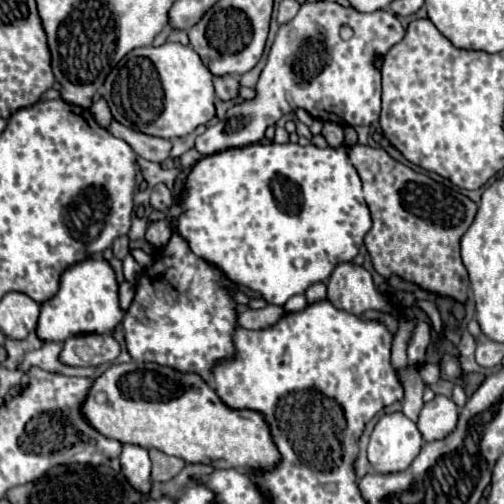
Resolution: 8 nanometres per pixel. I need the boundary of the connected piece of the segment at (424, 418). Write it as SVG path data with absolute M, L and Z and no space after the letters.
M435 395L433 401L423 405L417 427L425 441L437 441L453 433L457 421L459 421L459 407L451 399Z

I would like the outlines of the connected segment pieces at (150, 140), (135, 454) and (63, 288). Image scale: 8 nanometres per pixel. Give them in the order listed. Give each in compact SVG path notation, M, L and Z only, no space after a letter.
M111 121L109 133L113 133L115 137L127 141L139 157L143 157L147 161L153 161L153 163L163 163L171 153L171 141L169 139L137 133L137 131L133 131L133 129L117 123L117 121Z
M123 445L121 471L137 493L147 495L151 491L153 479L151 479L151 459L147 449L137 445Z
M89 259L63 273L57 295L41 305L35 333L41 341L65 341L79 333L111 333L123 321L123 315L117 297L117 279L111 265L103 259Z

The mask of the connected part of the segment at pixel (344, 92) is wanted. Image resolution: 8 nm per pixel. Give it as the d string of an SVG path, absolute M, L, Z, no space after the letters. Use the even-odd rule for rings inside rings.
M319 1L319 3L303 3L299 13L289 21L283 23L277 31L275 43L269 51L269 59L265 69L261 71L261 77L255 85L255 97L245 99L243 103L233 105L227 109L227 117L213 127L207 127L203 135L197 137L195 149L207 157L225 149L233 147L245 147L253 143L261 143L265 137L267 127L275 127L275 99L285 99L291 111L305 109L311 117L321 121L339 123L343 127L359 127L359 125L371 125L379 119L379 107L381 107L381 71L375 65L377 55L385 55L395 43L399 43L405 35L403 25L397 21L397 17L389 11L375 11L375 13L361 13L355 9L345 9L339 3ZM343 27L353 29L351 39L341 39Z

